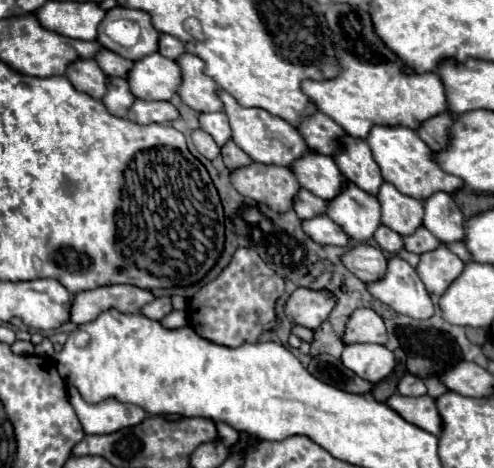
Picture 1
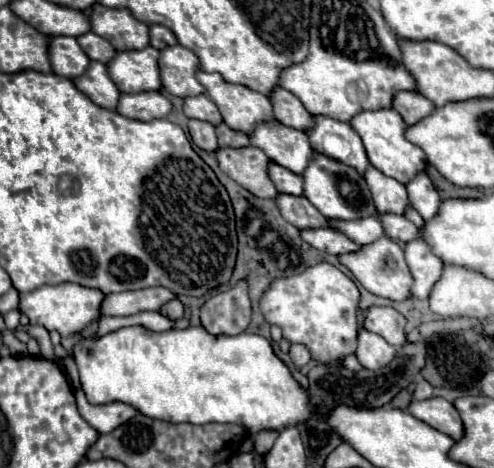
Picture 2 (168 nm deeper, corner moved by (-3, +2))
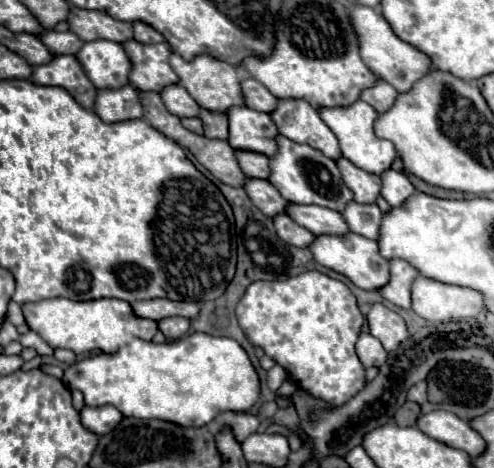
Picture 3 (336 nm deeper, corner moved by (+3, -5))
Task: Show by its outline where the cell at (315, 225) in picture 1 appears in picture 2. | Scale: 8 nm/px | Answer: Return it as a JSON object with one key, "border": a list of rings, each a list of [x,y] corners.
{"border":[[[277,193],[275,203],[283,215],[285,221],[295,225],[297,229],[317,229],[317,227],[329,227],[327,219],[305,199],[295,197],[287,193]]]}

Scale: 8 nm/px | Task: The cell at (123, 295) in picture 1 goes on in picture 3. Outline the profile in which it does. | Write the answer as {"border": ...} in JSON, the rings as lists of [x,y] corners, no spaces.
{"border":[[[153,298],[153,300],[139,300],[131,304],[133,314],[139,318],[149,318],[149,320],[163,320],[167,316],[183,316],[193,320],[199,312],[197,302],[173,302],[167,298]]]}

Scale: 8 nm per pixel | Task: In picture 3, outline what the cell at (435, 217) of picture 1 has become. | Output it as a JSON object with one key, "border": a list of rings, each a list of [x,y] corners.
{"border":[[[389,170],[381,176],[383,180],[383,186],[381,186],[381,196],[391,204],[391,206],[403,206],[409,196],[415,194],[415,188],[413,184],[409,182],[407,174],[403,172],[395,172],[395,170]]]}

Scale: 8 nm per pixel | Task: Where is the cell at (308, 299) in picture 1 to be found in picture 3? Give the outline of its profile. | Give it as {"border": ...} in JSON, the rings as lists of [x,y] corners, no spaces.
{"border":[[[311,270],[283,282],[253,282],[237,304],[237,320],[249,342],[253,346],[261,346],[265,354],[281,364],[289,372],[291,380],[309,394],[321,396],[333,404],[343,404],[349,400],[349,396],[355,396],[365,386],[365,368],[355,354],[355,342],[365,318],[357,308],[355,296],[341,280]]]}

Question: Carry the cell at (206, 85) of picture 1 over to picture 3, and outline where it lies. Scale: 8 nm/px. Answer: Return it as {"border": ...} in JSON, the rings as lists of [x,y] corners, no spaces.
{"border":[[[137,40],[125,42],[133,70],[131,84],[141,92],[161,92],[167,86],[179,84],[179,76],[173,72],[169,64],[171,48],[167,42],[161,44],[141,44]]]}

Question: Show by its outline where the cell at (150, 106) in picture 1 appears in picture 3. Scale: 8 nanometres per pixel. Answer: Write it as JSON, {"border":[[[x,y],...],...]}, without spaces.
{"border":[[[123,86],[119,90],[99,90],[93,112],[105,122],[125,122],[143,118],[143,104],[135,86]]]}

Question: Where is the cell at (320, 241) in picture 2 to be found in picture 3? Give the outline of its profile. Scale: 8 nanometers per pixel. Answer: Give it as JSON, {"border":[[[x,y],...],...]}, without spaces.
{"border":[[[287,214],[275,216],[273,224],[277,228],[277,234],[281,236],[281,240],[285,240],[291,246],[297,248],[309,248],[315,242],[315,234],[311,234],[307,228],[301,228],[295,220],[291,220]]]}

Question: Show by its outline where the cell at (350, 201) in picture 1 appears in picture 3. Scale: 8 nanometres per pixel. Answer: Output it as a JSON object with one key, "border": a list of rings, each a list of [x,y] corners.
{"border":[[[279,136],[277,142],[279,142],[279,152],[277,156],[269,158],[271,162],[269,182],[279,190],[279,194],[293,204],[323,206],[343,212],[345,206],[353,200],[353,192],[343,182],[337,164],[307,144],[297,144],[285,136]]]}

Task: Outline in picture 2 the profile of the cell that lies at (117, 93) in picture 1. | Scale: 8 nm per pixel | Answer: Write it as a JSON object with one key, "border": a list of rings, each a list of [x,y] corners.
{"border":[[[91,61],[89,67],[85,69],[83,75],[75,77],[75,87],[81,93],[87,93],[87,97],[105,109],[115,109],[117,101],[119,101],[119,89],[115,87],[115,83],[109,79],[107,69],[103,63],[99,61]]]}

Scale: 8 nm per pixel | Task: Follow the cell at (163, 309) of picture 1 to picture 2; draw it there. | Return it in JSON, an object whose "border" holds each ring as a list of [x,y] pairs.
{"border":[[[179,299],[169,301],[169,303],[167,303],[167,305],[163,305],[163,309],[161,309],[161,315],[169,317],[171,321],[181,319],[181,317],[183,317],[183,313],[185,313],[185,307],[183,307],[183,303],[181,303]]]}

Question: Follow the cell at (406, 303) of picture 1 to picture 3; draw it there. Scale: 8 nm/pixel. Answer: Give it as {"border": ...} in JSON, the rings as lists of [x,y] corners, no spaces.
{"border":[[[353,232],[347,234],[347,236],[317,236],[309,250],[313,252],[315,260],[321,266],[331,268],[331,270],[347,276],[361,290],[373,290],[373,292],[377,292],[391,278],[389,260],[379,254],[379,244],[375,240],[365,238],[365,236],[357,236]]]}

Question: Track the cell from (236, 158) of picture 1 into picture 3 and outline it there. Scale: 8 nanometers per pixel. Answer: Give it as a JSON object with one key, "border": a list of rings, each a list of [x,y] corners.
{"border":[[[201,110],[203,126],[205,126],[205,136],[207,138],[217,138],[217,140],[227,140],[229,138],[229,120],[225,114]]]}

